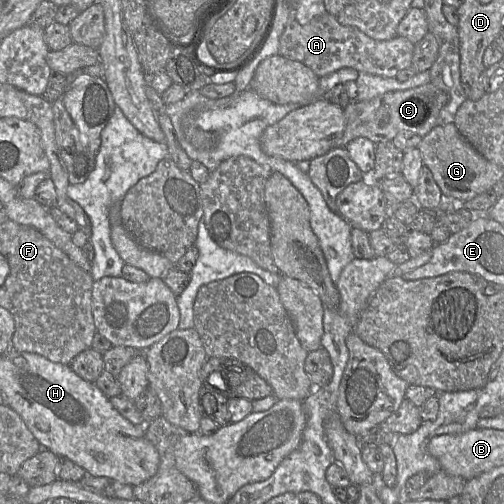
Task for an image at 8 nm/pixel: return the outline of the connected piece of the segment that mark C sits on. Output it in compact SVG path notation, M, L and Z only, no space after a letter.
M431 82L407 90L387 92L371 100L352 100L344 108L345 130L337 147L346 147L358 137L367 138L375 144L391 141L401 131L413 132L423 137L437 125L439 112L447 103L448 94Z

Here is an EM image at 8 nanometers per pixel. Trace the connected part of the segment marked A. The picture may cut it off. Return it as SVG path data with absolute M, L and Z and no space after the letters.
M326 12L306 25L300 25L292 16L280 36L278 54L303 63L319 78L346 67L371 75L396 78L399 71L411 67L414 45L401 36L385 41L374 40L355 27L341 25L336 16Z

